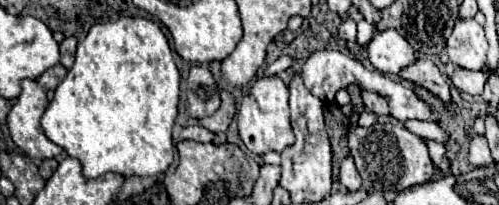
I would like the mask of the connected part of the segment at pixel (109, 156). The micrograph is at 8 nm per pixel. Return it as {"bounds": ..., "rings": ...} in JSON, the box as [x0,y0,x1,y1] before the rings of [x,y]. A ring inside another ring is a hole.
{"bounds":[41,17,181,179],"rings":[[[121,17],[113,23],[97,23],[89,29],[87,37],[77,45],[77,53],[75,53],[75,65],[69,69],[67,77],[59,83],[59,87],[55,89],[55,97],[53,101],[49,103],[47,111],[43,113],[41,117],[41,127],[45,131],[45,135],[57,143],[59,147],[63,147],[63,151],[69,155],[69,157],[75,157],[81,161],[83,165],[83,175],[93,179],[93,177],[101,177],[109,171],[113,173],[119,173],[123,177],[133,177],[133,175],[159,175],[163,171],[167,171],[167,167],[173,163],[173,155],[175,155],[175,147],[173,147],[173,139],[171,139],[171,131],[173,131],[173,123],[175,123],[175,117],[177,117],[177,103],[179,103],[179,81],[181,81],[181,75],[179,75],[179,69],[173,61],[173,53],[171,53],[171,47],[169,47],[169,41],[167,37],[163,35],[161,27],[153,21],[153,19],[147,19],[147,17]]]}

